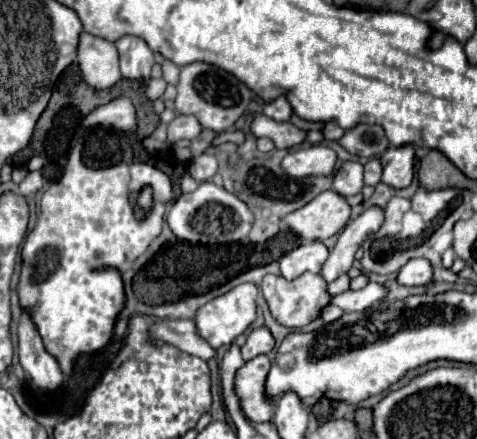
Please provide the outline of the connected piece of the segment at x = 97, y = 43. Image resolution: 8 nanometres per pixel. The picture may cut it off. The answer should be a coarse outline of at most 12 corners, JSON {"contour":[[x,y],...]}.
{"contour":[[81,32],[77,62],[95,90],[121,80],[115,44]]}

